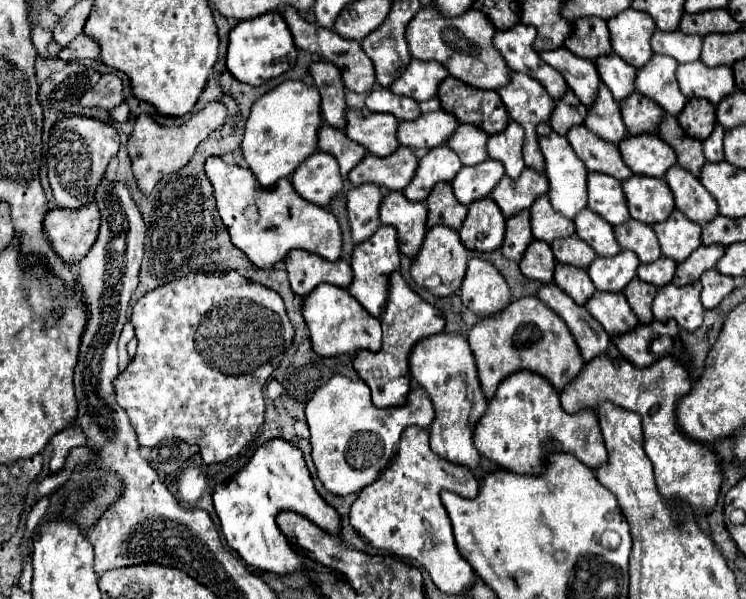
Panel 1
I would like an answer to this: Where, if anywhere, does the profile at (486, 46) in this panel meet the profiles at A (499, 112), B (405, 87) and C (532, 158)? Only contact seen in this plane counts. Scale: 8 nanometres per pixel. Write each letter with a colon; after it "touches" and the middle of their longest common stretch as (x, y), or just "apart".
A: touches (470, 85)
B: touches (435, 61)
C: touches (506, 83)

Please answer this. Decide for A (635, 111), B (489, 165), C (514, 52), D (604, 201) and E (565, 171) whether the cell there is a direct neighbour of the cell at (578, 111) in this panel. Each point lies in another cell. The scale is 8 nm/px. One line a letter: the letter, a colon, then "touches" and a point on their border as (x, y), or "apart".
A: apart
B: apart
C: touches (562, 95)
D: apart
E: touches (555, 130)

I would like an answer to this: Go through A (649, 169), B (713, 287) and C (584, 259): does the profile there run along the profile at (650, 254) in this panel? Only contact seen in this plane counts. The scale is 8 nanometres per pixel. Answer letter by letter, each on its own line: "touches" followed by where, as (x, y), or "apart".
A: apart
B: apart
C: apart

